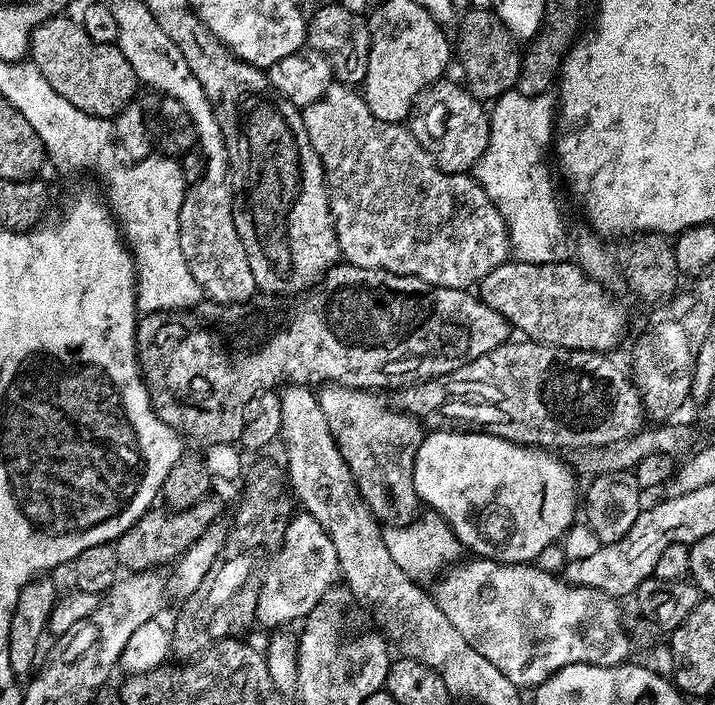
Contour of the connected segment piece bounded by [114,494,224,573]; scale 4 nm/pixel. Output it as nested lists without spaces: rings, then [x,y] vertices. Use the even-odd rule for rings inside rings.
[[[216,494],[205,496],[189,508],[175,510],[165,510],[160,506],[149,508],[146,514],[142,514],[142,518],[138,518],[138,522],[130,526],[130,530],[126,530],[114,541],[121,569],[129,573],[146,572],[160,566],[156,564],[164,564],[167,560],[175,561],[183,556],[198,538],[202,538],[202,534],[206,533],[212,523],[221,519],[220,511],[223,508],[224,504]]]

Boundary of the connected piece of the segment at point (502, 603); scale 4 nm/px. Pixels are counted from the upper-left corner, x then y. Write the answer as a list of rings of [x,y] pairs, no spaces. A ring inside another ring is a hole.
[[[471,559],[449,567],[435,581],[436,605],[446,618],[450,618],[462,638],[466,638],[482,658],[498,666],[517,688],[535,689],[567,664],[622,664],[631,657],[628,655],[632,652],[632,644],[616,605],[619,603],[613,597],[593,588],[573,586],[559,575],[551,576],[531,563],[501,564],[499,560]]]

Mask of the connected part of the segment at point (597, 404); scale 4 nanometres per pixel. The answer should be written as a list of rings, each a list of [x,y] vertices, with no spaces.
[[[516,339],[499,344],[490,350],[490,354],[482,354],[482,358],[474,358],[474,362],[463,364],[458,370],[399,389],[395,393],[395,407],[421,422],[428,422],[432,415],[436,415],[444,420],[465,420],[468,426],[497,424],[500,427],[497,429],[502,430],[509,440],[549,450],[606,447],[631,438],[645,427],[646,409],[642,397],[629,373],[627,376],[611,360],[611,355],[581,348],[550,346],[541,340]]]

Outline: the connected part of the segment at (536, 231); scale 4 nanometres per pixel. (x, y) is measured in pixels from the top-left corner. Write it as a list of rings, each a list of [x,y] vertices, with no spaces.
[[[513,90],[496,97],[494,107],[504,113],[497,120],[495,117],[494,131],[490,134],[482,158],[476,164],[474,179],[482,186],[482,190],[486,190],[486,194],[490,198],[490,202],[494,202],[498,214],[502,214],[502,218],[508,227],[510,252],[515,259],[531,264],[549,264],[555,260],[568,260],[570,256],[570,236],[568,240],[567,234],[564,233],[564,220],[560,217],[560,208],[556,205],[555,194],[552,193],[552,180],[548,177],[548,170],[544,166],[544,140],[538,133],[531,132],[530,129],[520,128],[523,124],[531,122],[532,116],[528,112],[548,112],[551,108],[553,111],[553,97],[548,94],[527,96]]]

